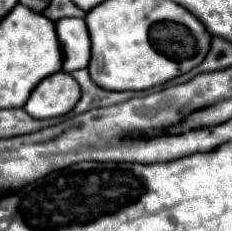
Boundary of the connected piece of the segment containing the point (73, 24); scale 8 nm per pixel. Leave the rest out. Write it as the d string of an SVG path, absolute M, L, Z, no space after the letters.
M61 18L55 22L57 36L61 42L61 48L65 52L63 70L75 72L81 68L87 68L91 60L91 40L87 34L87 26L83 18Z

